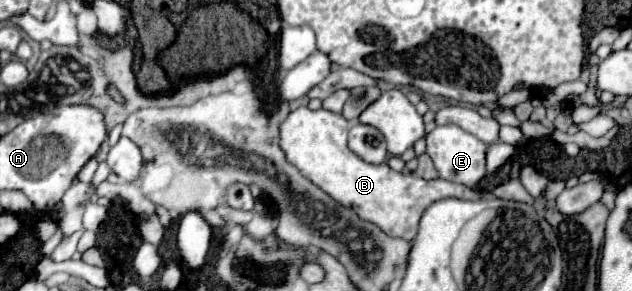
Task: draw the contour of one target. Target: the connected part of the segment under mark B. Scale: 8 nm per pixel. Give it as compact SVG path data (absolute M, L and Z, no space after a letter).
M300 106L292 110L288 118L282 122L280 146L286 154L286 160L292 162L308 180L312 180L338 204L352 208L362 220L376 224L388 236L414 240L424 210L438 200L478 200L478 192L470 190L464 184L448 182L442 178L428 182L414 174L394 172L392 168L388 168L388 164L376 166L364 162L346 146L346 132L350 130L350 126L350 120L330 110L310 110L306 106Z

